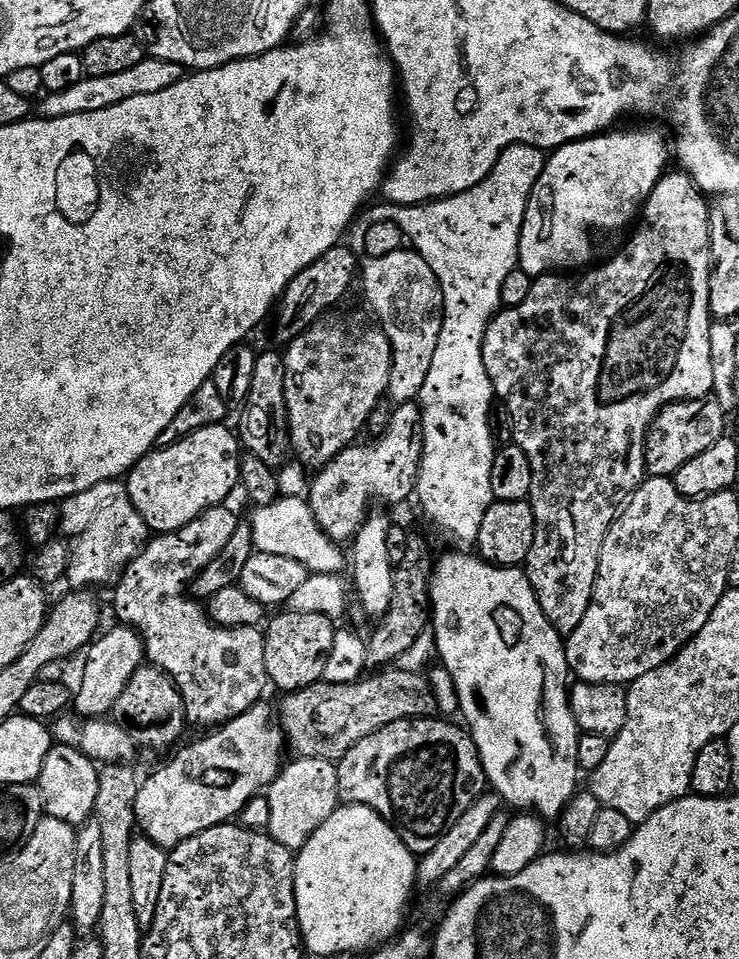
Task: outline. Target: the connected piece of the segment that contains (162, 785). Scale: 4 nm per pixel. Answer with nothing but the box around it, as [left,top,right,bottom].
[135,700,286,850]

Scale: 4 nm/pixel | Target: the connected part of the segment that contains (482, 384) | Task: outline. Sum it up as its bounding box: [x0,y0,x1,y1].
[383,144,546,546]

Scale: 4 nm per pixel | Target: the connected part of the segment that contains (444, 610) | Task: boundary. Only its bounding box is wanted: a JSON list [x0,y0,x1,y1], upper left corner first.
[430,550,582,822]

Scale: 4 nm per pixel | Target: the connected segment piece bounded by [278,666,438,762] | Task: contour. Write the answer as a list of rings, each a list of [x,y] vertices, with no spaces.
[[[392,666],[370,676],[352,684],[312,684],[283,697],[284,705],[278,712],[284,715],[282,724],[287,739],[296,743],[299,757],[339,762],[362,738],[370,738],[370,734],[382,730],[382,726],[390,726],[390,722],[423,720],[437,715],[434,690],[427,675]]]

